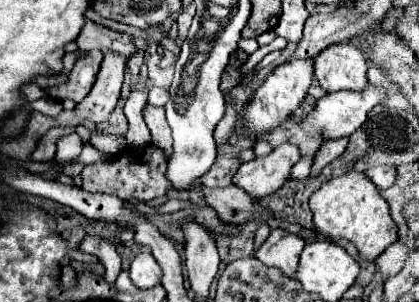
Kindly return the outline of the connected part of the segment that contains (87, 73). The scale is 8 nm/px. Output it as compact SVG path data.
M90 51L84 57L78 57L74 63L74 69L70 71L68 79L64 83L58 83L54 87L46 89L48 97L54 99L72 99L74 103L80 103L92 89L96 81L96 73L102 63L102 53L100 51Z

